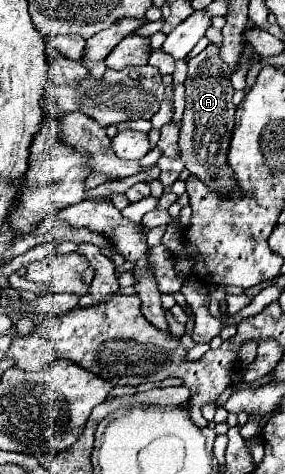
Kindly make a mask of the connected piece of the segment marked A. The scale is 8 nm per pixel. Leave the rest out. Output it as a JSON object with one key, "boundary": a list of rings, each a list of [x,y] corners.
{"boundary":[[[209,43],[207,49],[203,49],[197,57],[189,59],[187,65],[189,65],[189,73],[187,73],[185,88],[183,84],[177,85],[173,96],[175,112],[172,122],[181,120],[181,131],[179,131],[181,161],[193,175],[197,175],[211,189],[217,189],[219,193],[227,195],[233,187],[237,187],[237,183],[233,181],[233,171],[227,165],[227,147],[229,147],[229,137],[233,131],[233,117],[235,117],[235,105],[231,103],[233,87],[229,79],[233,71],[221,59],[219,45],[215,43]]]}

